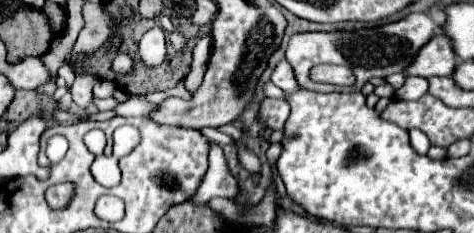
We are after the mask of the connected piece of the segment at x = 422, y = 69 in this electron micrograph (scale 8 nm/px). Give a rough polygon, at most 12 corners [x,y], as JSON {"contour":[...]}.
{"contour":[[439,31],[407,75],[451,77],[457,53]]}

